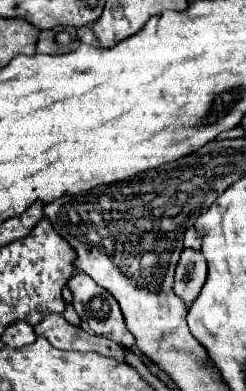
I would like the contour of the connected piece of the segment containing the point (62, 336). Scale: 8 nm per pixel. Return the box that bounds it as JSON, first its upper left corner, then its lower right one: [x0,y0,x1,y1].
[35,313,125,361]

